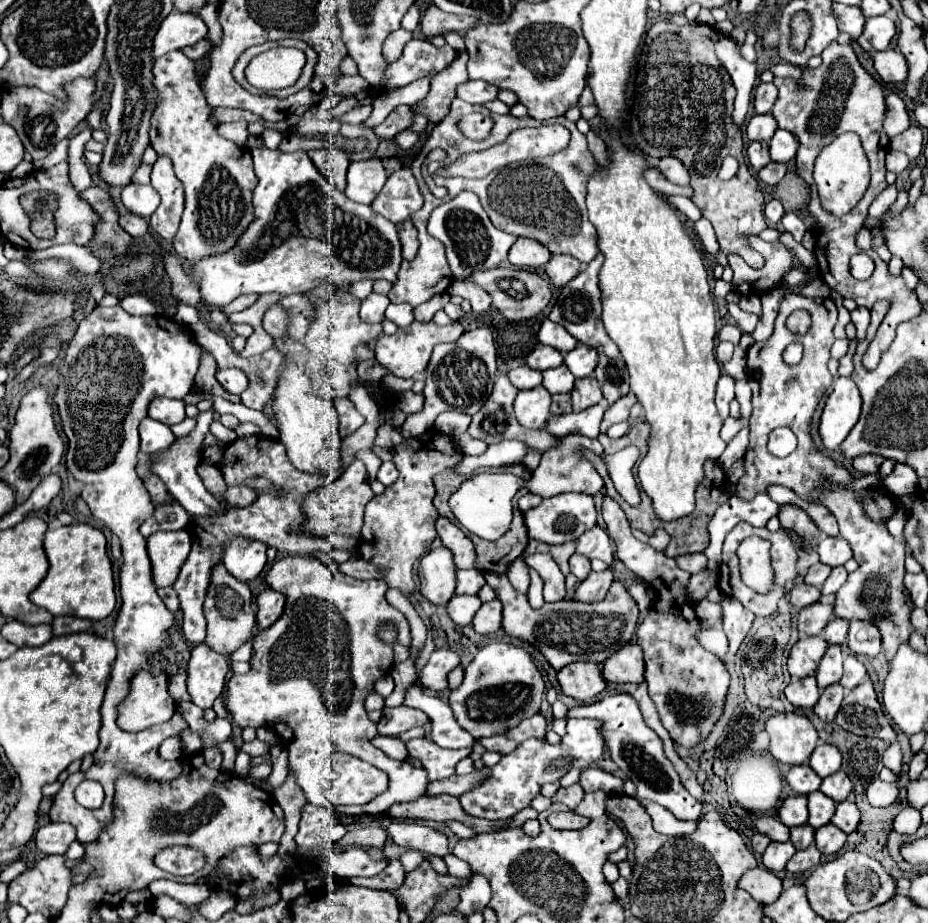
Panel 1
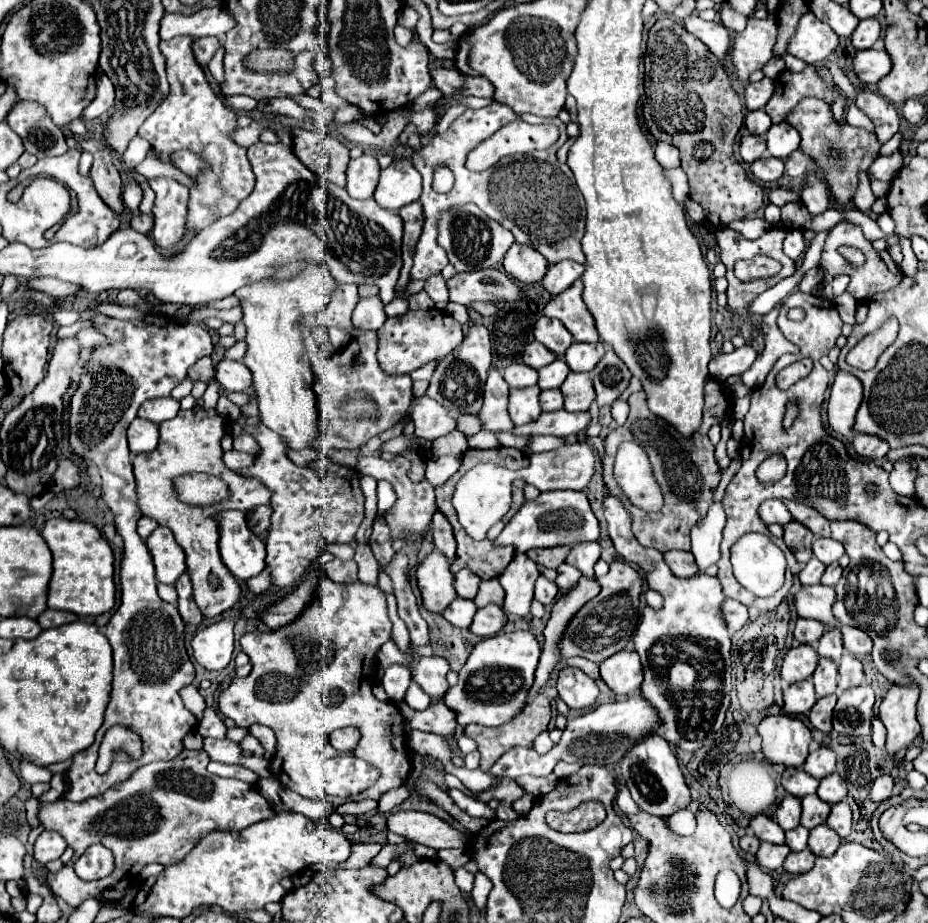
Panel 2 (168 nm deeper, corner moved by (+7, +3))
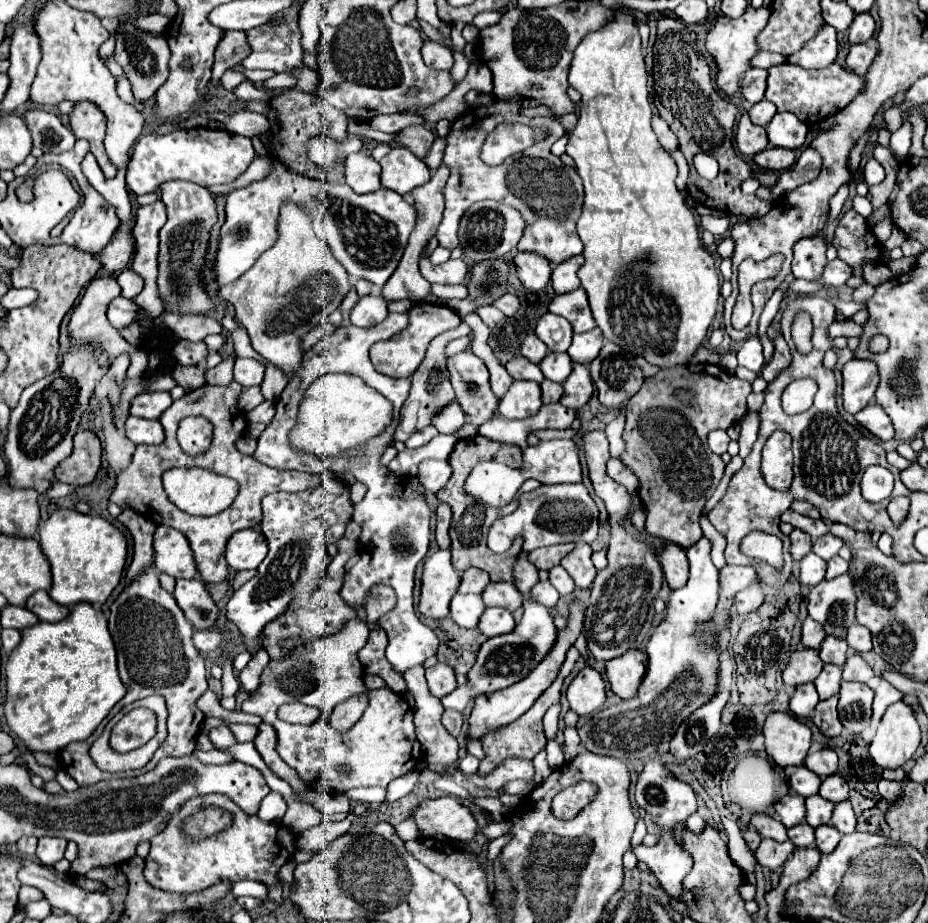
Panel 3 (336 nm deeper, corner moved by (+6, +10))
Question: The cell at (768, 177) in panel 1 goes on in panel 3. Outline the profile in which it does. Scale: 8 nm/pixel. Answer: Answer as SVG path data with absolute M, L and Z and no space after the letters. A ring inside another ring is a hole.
M769 146L765 148L763 152L755 154L753 156L753 162L763 168L763 170L769 170L769 172L781 172L781 170L787 170L793 166L795 162L795 152L789 150L789 148L775 148L775 146Z

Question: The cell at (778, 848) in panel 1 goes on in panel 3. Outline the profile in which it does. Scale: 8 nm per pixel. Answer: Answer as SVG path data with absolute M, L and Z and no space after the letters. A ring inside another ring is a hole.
M763 838L761 846L755 850L755 858L761 866L775 870L775 868L783 866L783 862L789 858L793 848L795 846L789 840L787 842L777 842L777 840L771 840L771 838Z

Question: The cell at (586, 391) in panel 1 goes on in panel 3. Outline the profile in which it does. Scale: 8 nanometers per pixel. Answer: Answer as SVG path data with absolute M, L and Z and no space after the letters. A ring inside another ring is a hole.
M575 364L573 372L567 376L563 382L565 394L563 394L563 404L569 408L581 408L583 404L589 402L593 396L593 380L589 374L589 368L583 364Z

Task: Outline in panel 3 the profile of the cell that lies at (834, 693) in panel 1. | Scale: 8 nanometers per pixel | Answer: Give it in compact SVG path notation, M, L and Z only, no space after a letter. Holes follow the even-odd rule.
M837 696L821 700L815 706L811 720L825 736L829 736L829 738L839 736L841 734L841 722L839 722L839 716L837 716Z

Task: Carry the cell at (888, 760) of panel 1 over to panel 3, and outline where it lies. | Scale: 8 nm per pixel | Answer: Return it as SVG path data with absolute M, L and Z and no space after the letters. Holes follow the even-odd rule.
M879 680L879 682L873 686L873 690L875 690L875 700L873 700L873 718L871 718L871 720L873 720L873 724L877 726L879 720L881 720L881 716L885 714L885 708L887 708L889 704L901 700L903 694L901 694L897 688L893 688L887 680Z

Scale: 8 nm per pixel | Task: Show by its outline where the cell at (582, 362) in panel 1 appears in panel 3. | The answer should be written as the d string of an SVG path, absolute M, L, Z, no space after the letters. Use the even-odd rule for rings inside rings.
M593 328L591 332L575 334L573 344L569 346L567 354L571 356L571 360L575 364L591 364L591 360L595 360L595 356L601 352L603 344L605 344L605 340L603 340L599 328Z

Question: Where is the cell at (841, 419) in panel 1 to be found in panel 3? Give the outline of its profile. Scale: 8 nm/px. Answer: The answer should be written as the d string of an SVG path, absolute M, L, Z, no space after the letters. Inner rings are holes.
M849 360L843 370L843 408L849 414L857 414L863 410L879 384L877 366L869 360Z

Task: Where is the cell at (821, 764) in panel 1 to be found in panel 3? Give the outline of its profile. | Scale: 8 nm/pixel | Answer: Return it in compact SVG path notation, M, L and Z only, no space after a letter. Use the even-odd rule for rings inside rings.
M823 748L819 752L813 752L807 756L805 766L815 772L821 778L827 778L837 772L837 754L831 748Z

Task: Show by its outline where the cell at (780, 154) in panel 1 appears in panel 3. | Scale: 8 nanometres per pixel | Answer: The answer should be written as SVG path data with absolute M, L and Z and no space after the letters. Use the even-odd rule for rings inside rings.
M777 112L777 116L767 124L769 144L779 148L799 148L805 142L807 126L791 112Z

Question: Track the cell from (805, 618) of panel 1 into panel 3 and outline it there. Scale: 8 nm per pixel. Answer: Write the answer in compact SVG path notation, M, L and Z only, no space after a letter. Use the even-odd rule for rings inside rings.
M807 616L803 620L803 628L801 628L801 642L803 642L803 646L807 646L807 648L819 648L819 644L823 642L823 638L825 638L825 632L819 626L819 622L815 622L815 620L811 620Z

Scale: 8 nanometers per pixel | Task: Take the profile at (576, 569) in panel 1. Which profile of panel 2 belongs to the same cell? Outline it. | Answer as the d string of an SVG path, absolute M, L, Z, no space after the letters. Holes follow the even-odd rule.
M562 563L556 571L558 571L558 577L556 577L554 583L556 583L562 591L568 591L568 589L576 587L580 575L578 575L578 571L574 571L574 567L568 567L566 563Z

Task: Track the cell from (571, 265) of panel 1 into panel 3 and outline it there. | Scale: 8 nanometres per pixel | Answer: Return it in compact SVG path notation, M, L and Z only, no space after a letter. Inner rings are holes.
M575 256L575 258L569 258L563 264L555 266L555 270L551 274L551 284L557 294L565 294L565 292L571 292L581 286L579 278L577 278L577 270L581 264L583 264L583 256Z

